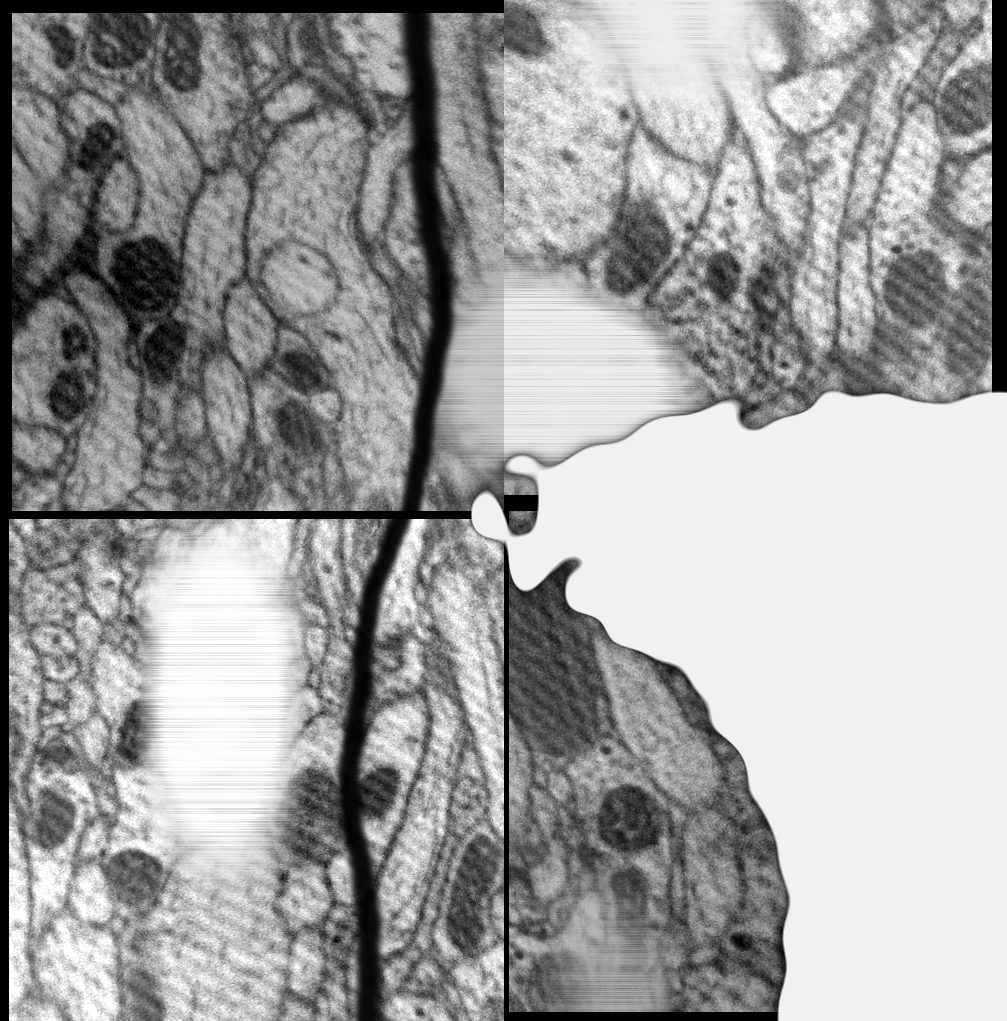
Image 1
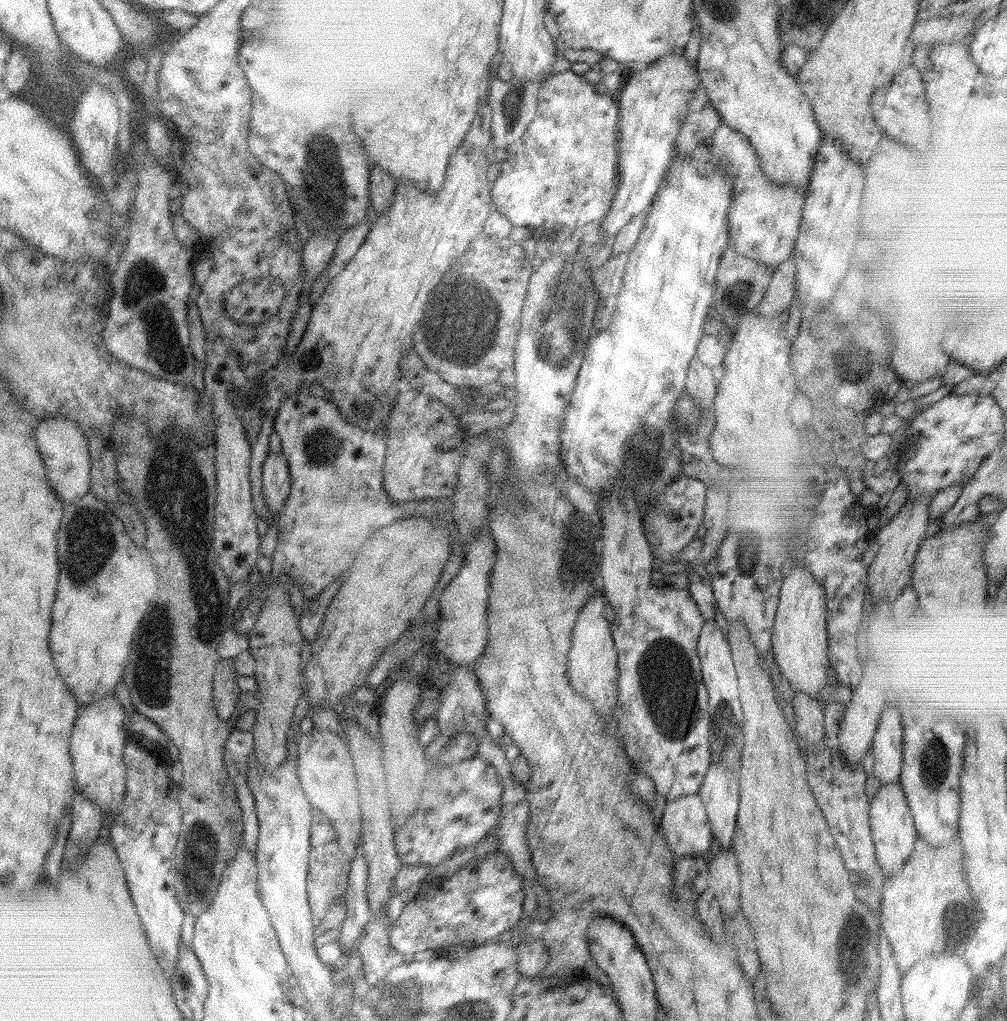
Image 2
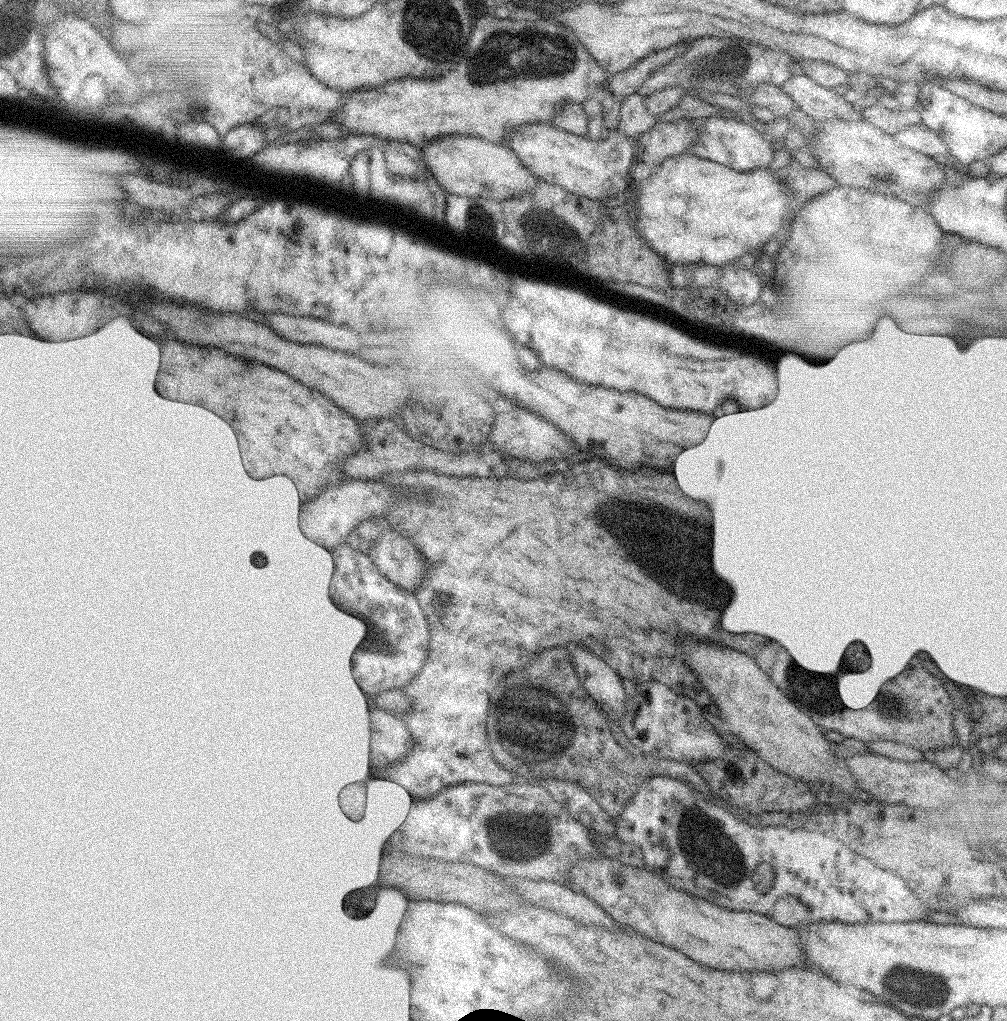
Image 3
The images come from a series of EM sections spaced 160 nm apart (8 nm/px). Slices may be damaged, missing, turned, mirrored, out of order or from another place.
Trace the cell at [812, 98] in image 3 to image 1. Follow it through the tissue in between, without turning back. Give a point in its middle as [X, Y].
[86, 630]

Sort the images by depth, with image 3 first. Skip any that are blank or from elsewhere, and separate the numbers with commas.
3, 1, 2

